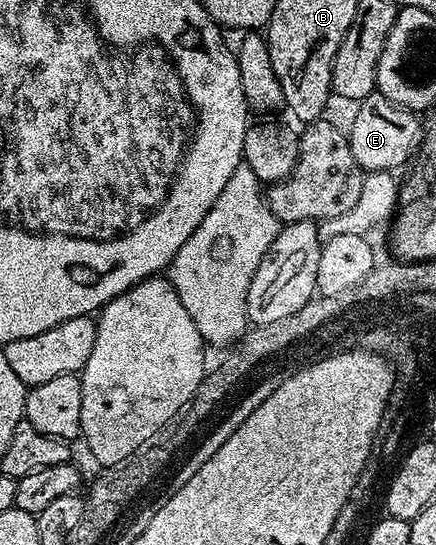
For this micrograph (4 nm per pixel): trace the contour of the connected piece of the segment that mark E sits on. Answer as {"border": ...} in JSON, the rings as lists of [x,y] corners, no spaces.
{"border":[[[377,92],[357,103],[354,123],[348,129],[350,151],[356,164],[366,172],[394,172],[410,158],[418,142],[419,115],[412,110],[398,106],[392,100]]]}

